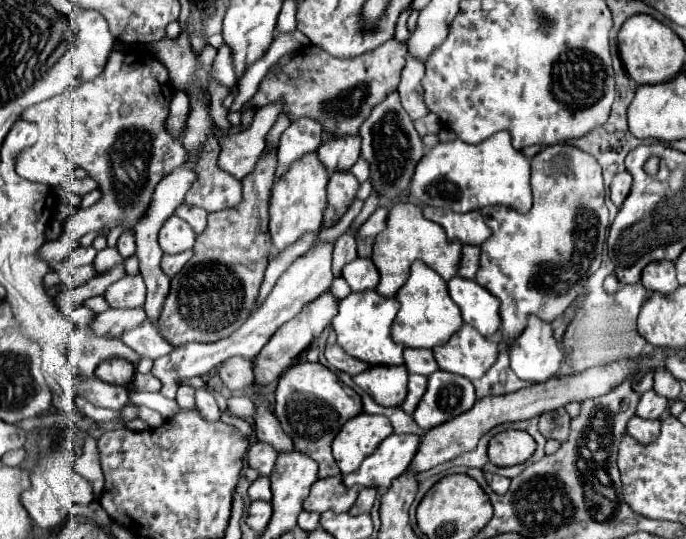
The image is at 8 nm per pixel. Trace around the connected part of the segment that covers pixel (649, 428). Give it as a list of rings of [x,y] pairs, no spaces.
[[[634,416],[634,418],[628,422],[628,434],[630,434],[632,438],[636,438],[638,442],[648,444],[648,442],[656,440],[658,434],[660,434],[660,420],[646,420],[646,418]]]

